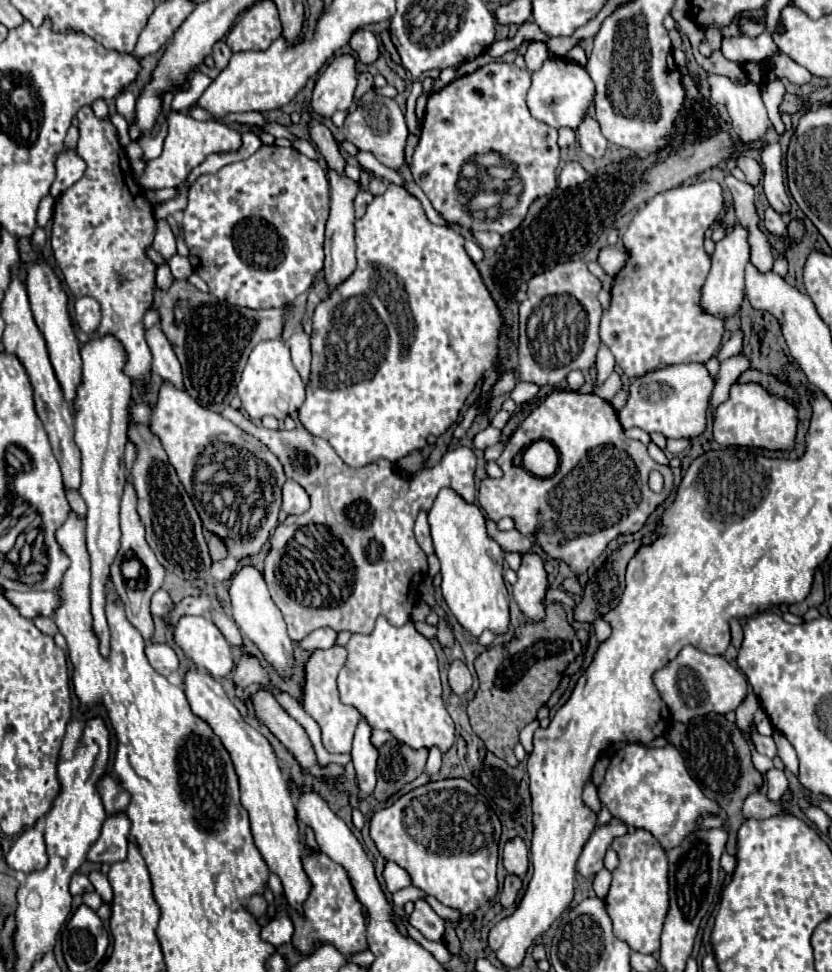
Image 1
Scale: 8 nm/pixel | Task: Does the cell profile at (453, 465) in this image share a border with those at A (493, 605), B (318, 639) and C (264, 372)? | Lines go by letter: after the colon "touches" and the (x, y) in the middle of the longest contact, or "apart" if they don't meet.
A: touches (455, 491)
B: touches (318, 629)
C: touches (252, 419)

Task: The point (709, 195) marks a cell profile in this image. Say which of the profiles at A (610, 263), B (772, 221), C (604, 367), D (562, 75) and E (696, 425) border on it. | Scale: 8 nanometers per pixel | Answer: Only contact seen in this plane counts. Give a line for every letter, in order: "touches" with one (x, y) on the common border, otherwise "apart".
A: touches (625, 260)
B: apart
C: touches (609, 351)
D: apart
E: touches (667, 365)

